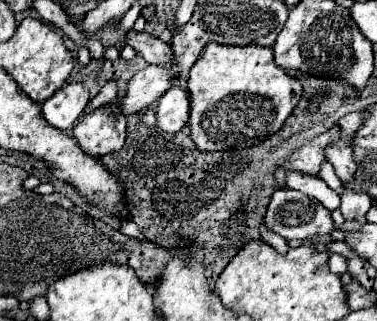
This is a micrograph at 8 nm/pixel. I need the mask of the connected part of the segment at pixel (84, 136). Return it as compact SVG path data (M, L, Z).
M110 107L96 109L94 113L82 115L72 135L78 139L82 151L90 157L102 157L120 151L126 141L126 119L110 117Z

